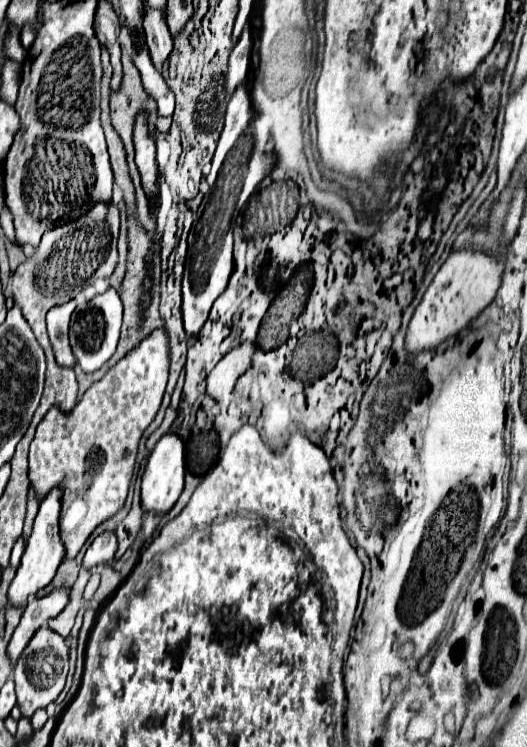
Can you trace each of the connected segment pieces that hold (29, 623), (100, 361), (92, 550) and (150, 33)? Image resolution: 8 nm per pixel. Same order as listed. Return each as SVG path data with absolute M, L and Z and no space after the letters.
M52 591L52 593L44 595L42 599L32 599L26 605L22 619L20 619L18 627L14 629L12 639L8 641L8 647L6 647L8 659L12 663L18 661L20 653L24 651L24 647L28 645L28 641L32 639L36 629L46 625L50 617L56 617L66 607L66 603L68 603L68 591Z
M108 287L102 295L96 295L94 299L82 303L76 307L72 313L72 323L70 323L70 345L76 355L76 361L80 367L90 373L102 367L112 353L116 351L118 339L120 339L120 327L122 327L122 299L114 287Z
M104 531L100 533L92 543L90 547L86 549L84 553L84 561L82 561L82 567L90 569L90 567L96 567L100 563L112 563L114 559L114 553L116 553L116 535L112 531Z
M146 11L144 17L144 35L146 35L146 47L150 51L154 67L160 71L164 61L172 53L172 35L168 31L166 19L160 11Z

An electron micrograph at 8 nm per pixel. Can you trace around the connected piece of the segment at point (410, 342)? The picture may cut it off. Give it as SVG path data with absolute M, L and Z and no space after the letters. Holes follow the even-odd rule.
M454 251L446 259L446 263L440 267L440 271L434 277L434 313L432 313L432 329L408 329L404 337L404 347L408 355L418 355L424 351L434 349L444 339L456 335L460 329L464 329L478 313L482 311L482 305L490 305L494 299L500 277L502 277L502 261L484 255L484 253L472 253L472 251ZM484 297L484 303L482 303ZM478 305L478 307L476 307ZM478 311L478 313L474 313Z

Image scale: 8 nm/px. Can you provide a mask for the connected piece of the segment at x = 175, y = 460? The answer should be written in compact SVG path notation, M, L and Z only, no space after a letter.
M168 431L156 443L154 451L150 453L146 471L142 475L142 507L146 511L156 511L156 513L170 511L172 505L176 503L176 499L182 493L184 475L186 475L186 447L184 447L184 439L178 433Z

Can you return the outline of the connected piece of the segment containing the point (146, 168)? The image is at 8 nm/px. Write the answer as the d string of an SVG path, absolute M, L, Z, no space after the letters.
M138 115L134 127L134 147L136 147L136 165L142 175L142 185L150 199L156 195L156 143L148 135L146 117Z

